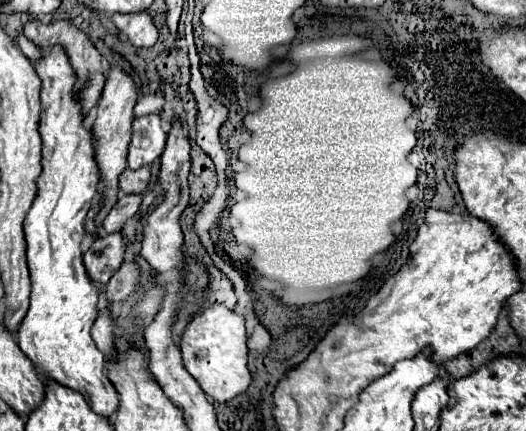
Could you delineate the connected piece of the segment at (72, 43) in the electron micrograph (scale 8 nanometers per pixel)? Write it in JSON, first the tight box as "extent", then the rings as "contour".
{"extent":[23,21,105,117],"contour":[[[29,21],[23,29],[25,37],[29,41],[35,43],[35,47],[43,49],[43,47],[57,47],[61,45],[65,51],[67,51],[67,59],[73,67],[73,73],[75,73],[75,87],[73,87],[73,97],[75,101],[79,101],[81,105],[81,111],[83,111],[83,117],[89,115],[89,111],[97,105],[99,97],[101,97],[101,91],[105,87],[105,67],[101,63],[101,55],[99,51],[93,47],[93,43],[89,41],[89,37],[79,31],[77,27],[73,27],[69,21],[55,21],[55,23],[41,23],[41,21]]]}

